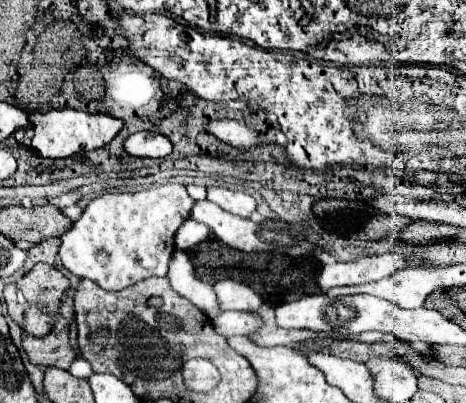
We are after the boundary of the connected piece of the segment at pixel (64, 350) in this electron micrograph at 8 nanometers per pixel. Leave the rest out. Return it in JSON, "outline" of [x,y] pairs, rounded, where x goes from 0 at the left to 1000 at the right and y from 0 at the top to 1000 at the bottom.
{"outline":[[[133,752],[124,801],[116,801],[116,816],[107,821],[107,831],[99,831],[99,841],[94,836],[77,841],[56,826],[47,831],[52,871],[60,876],[73,906],[94,906],[94,911],[107,906],[107,911],[146,916],[159,901],[163,871],[155,866],[146,841],[155,797],[159,797],[159,767],[146,752]]]}

